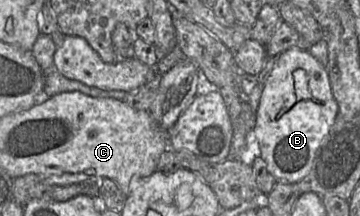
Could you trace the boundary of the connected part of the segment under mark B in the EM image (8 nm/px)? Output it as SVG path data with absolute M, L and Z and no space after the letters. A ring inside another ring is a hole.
M291 47L282 52L264 83L260 103L256 111L256 122L253 129L257 139L256 153L265 161L268 172L277 180L295 184L302 180L311 170L317 151L328 136L338 114L338 104L333 96L326 66L316 59L309 50ZM306 68L306 99L298 100L295 89L294 72ZM281 109L288 109L277 119Z

